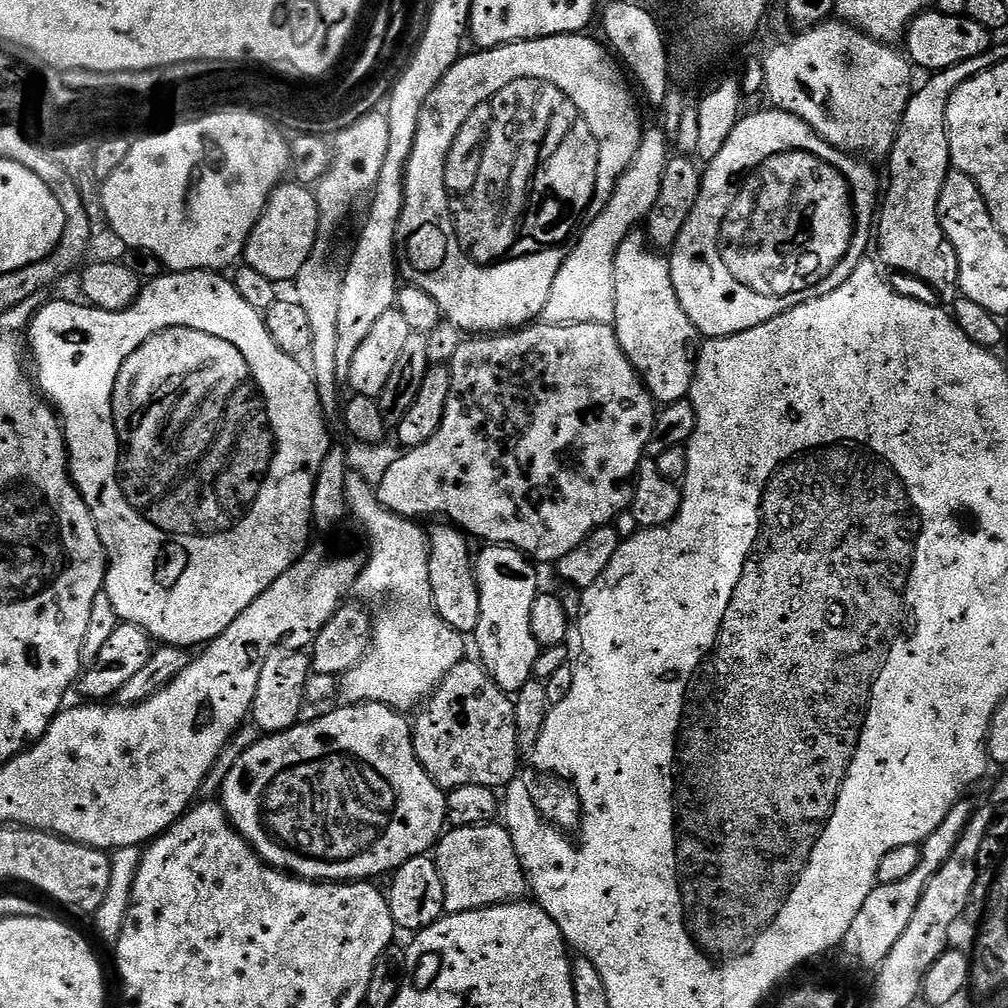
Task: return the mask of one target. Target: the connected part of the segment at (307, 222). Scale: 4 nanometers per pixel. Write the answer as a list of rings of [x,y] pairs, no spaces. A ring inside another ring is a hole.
[[[295,182],[281,183],[275,188],[262,218],[254,226],[248,244],[244,248],[243,259],[247,267],[266,274],[266,278],[277,282],[295,281],[298,270],[306,266],[310,254],[316,248],[316,235],[320,225],[316,193],[311,187]],[[289,183],[289,184],[288,184]]]

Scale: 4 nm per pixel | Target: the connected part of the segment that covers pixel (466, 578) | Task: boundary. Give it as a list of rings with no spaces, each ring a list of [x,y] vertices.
[[[436,522],[431,529],[427,529],[428,561],[430,562],[430,590],[432,591],[432,605],[436,612],[451,626],[455,632],[461,634],[475,633],[480,613],[480,591],[476,585],[476,569],[474,567],[474,552],[468,549],[469,537],[461,529],[448,522]]]

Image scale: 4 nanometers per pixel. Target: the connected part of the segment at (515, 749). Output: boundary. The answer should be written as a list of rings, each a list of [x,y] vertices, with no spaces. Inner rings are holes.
[[[465,658],[454,666],[435,692],[423,701],[422,707],[415,713],[416,720],[414,716],[414,723],[410,728],[412,745],[418,762],[430,774],[432,781],[441,788],[451,790],[458,786],[473,784],[500,790],[512,783],[522,764],[520,761],[522,753],[516,737],[514,700],[488,677],[488,671],[484,669],[483,664],[471,659]]]

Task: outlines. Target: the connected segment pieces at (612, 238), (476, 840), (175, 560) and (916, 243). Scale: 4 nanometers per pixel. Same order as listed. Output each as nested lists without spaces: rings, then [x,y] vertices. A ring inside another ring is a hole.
[[[645,131],[640,140],[638,154],[622,174],[622,178],[612,191],[610,202],[589,222],[580,233],[566,262],[550,286],[550,298],[542,317],[546,324],[610,324],[616,323],[616,271],[614,254],[618,246],[632,231],[647,221],[654,202],[658,202],[658,190],[662,190],[662,174],[670,159],[670,140],[660,132]],[[669,148],[669,152],[668,152]]]
[[[503,823],[445,831],[434,849],[434,859],[444,887],[445,913],[473,912],[495,904],[510,904],[529,891],[528,877]]]
[[[210,270],[174,272],[174,310],[178,316],[172,316],[172,279],[167,274],[162,274],[156,280],[147,281],[141,287],[140,297],[121,312],[93,308],[87,302],[71,304],[68,300],[52,300],[49,304],[41,303],[26,327],[26,344],[30,349],[31,363],[32,360],[36,363],[34,383],[49,404],[52,405],[55,400],[64,400],[72,390],[108,390],[108,404],[106,396],[100,396],[100,408],[63,408],[58,413],[64,425],[64,440],[68,443],[68,471],[94,518],[104,549],[108,551],[108,573],[104,579],[103,592],[110,598],[117,617],[123,623],[138,626],[161,645],[192,650],[195,644],[207,646],[216,640],[218,634],[222,634],[226,626],[230,626],[230,622],[234,622],[234,618],[238,618],[238,614],[242,614],[242,610],[246,610],[246,606],[254,602],[254,598],[261,596],[285,570],[291,568],[308,551],[308,535],[314,532],[314,482],[322,466],[322,458],[326,458],[334,440],[328,437],[329,421],[318,402],[316,381],[312,379],[311,371],[305,365],[303,368],[297,357],[286,354],[278,346],[278,342],[270,338],[270,330],[264,324],[262,313],[246,302],[234,306],[232,310],[210,310]],[[172,318],[182,318],[188,328],[170,332],[172,356],[168,344],[168,352],[160,352],[166,358],[158,358],[158,366],[164,368],[154,370],[154,374],[150,376],[144,362],[140,360],[138,368],[134,366],[132,372],[138,378],[128,378],[128,390],[112,390],[112,378],[122,360],[134,348],[140,352],[142,344],[148,340],[148,334],[154,334],[164,326],[164,320]]]
[[[983,55],[933,73],[929,81],[908,100],[886,162],[891,178],[876,222],[877,259],[885,269],[894,268],[928,283],[936,292],[937,301],[944,306],[949,306],[959,297],[957,255],[952,248],[947,247],[937,216],[938,197],[952,168],[946,110],[954,90],[962,82],[984,72],[987,67],[989,63]]]

